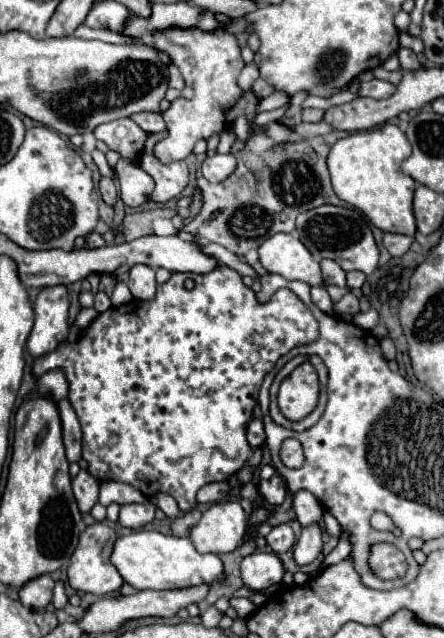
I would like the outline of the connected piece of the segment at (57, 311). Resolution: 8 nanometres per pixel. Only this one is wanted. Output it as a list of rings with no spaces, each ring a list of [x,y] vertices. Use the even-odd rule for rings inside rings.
[[[65,285],[45,287],[33,303],[35,325],[27,341],[27,351],[33,357],[43,357],[67,341],[69,325],[69,291]]]

